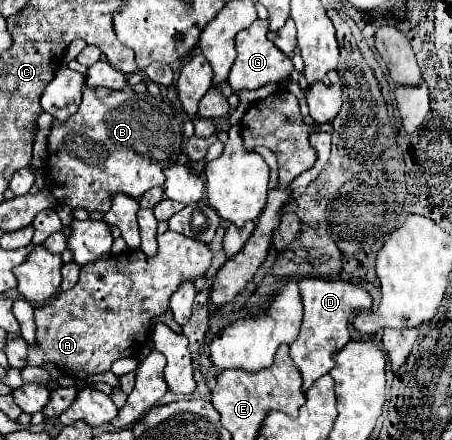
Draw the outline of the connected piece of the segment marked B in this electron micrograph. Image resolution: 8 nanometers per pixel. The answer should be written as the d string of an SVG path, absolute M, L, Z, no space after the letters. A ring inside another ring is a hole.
M85 87L83 103L75 115L67 121L53 119L51 131L47 135L47 175L51 183L53 197L73 209L85 209L87 213L107 213L115 193L125 193L133 199L139 199L145 191L163 185L163 171L177 163L183 153L183 129L175 119L175 113L169 103L155 99L151 95L137 95L131 87L127 91L111 91L101 87Z

